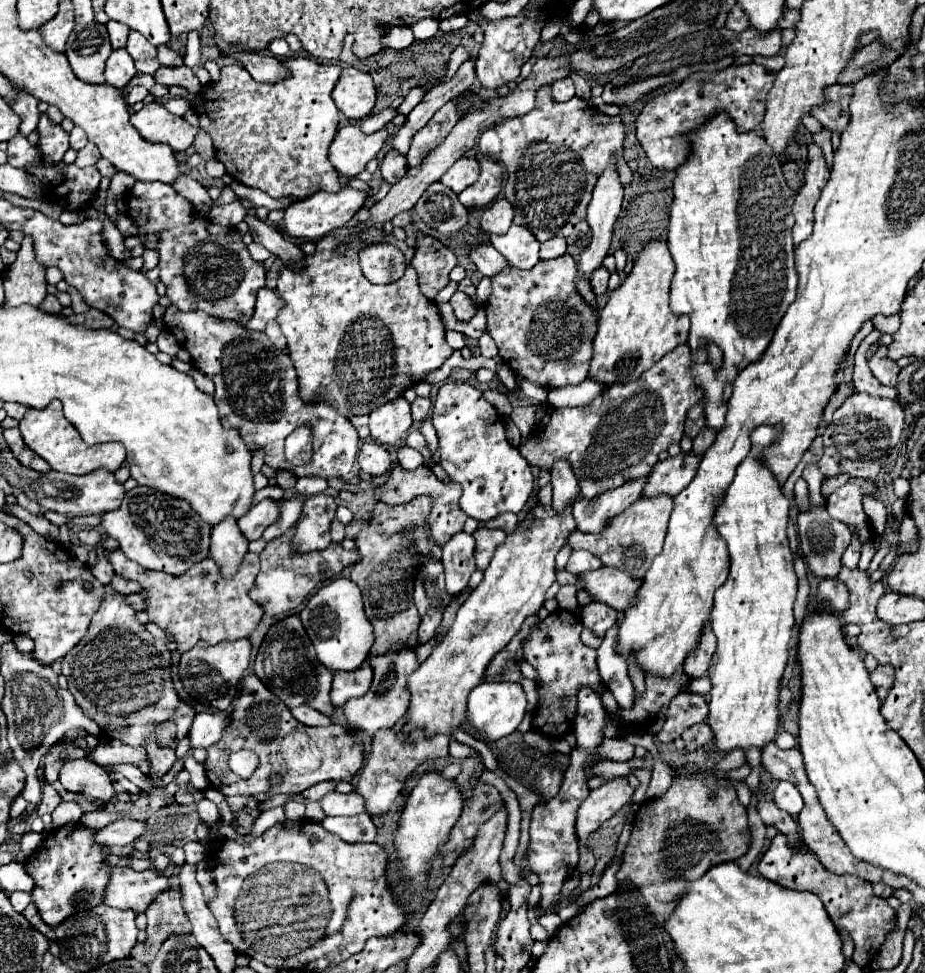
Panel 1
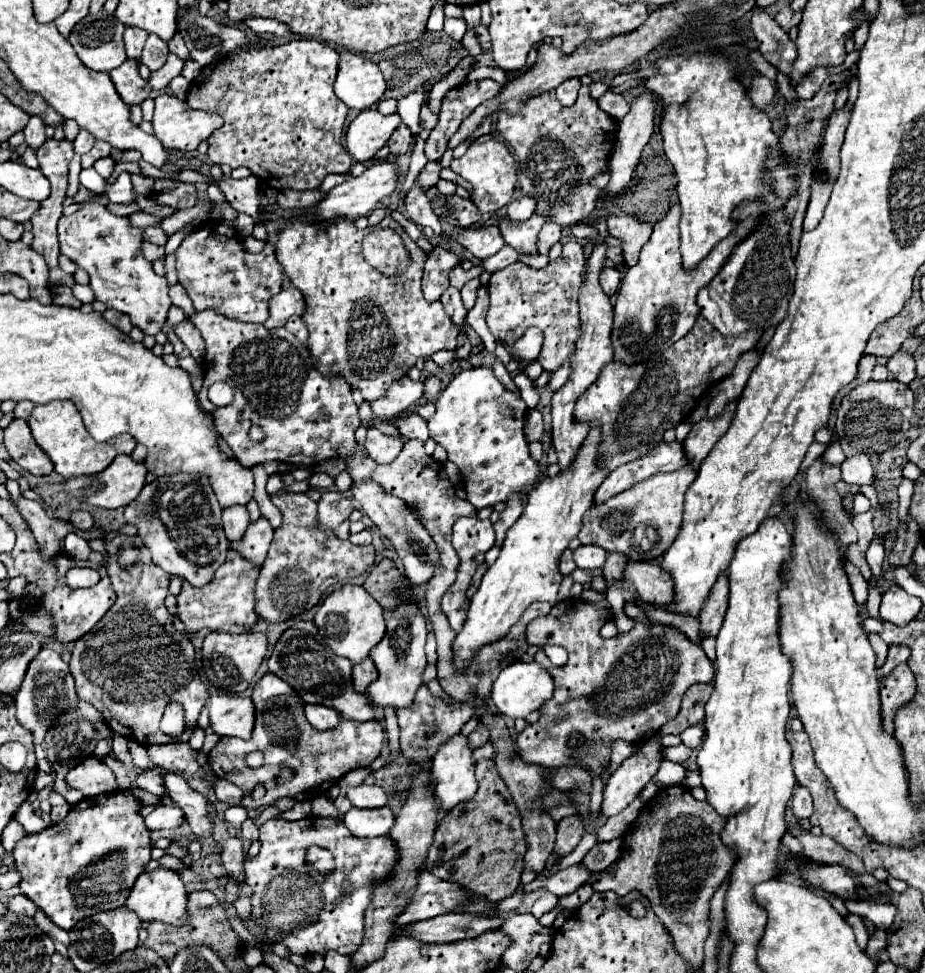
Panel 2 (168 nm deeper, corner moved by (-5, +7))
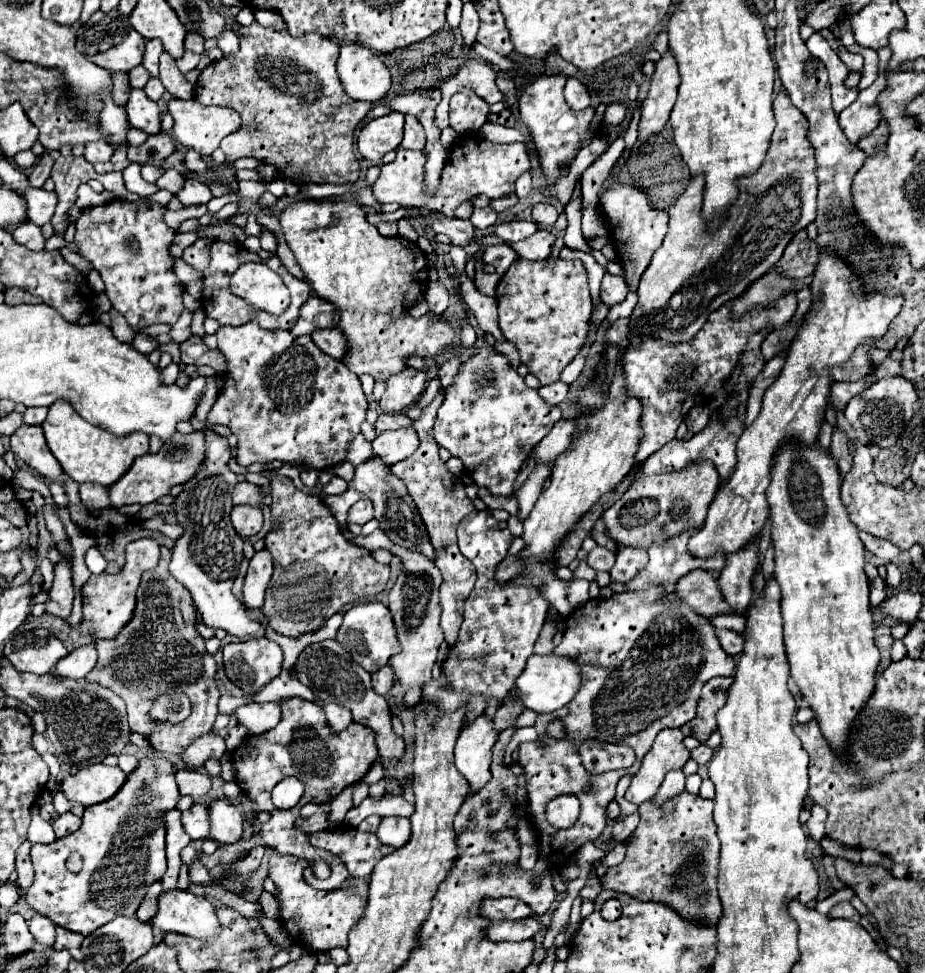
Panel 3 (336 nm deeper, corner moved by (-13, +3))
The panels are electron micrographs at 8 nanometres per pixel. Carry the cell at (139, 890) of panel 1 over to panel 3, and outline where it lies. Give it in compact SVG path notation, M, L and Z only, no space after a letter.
M180 888L164 890L158 896L158 910L150 924L162 932L178 932L202 940L218 934L218 918L212 902Z

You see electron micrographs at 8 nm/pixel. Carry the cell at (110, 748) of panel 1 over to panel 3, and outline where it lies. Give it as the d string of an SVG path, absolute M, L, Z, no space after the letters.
M206 734L206 736L194 740L194 744L190 744L190 748L184 748L182 760L188 768L196 770L196 768L204 766L206 760L220 760L224 754L226 754L224 738Z

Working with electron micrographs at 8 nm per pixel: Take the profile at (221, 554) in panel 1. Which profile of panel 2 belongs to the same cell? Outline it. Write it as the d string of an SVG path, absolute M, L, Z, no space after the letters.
M246 506L224 508L224 512L222 512L222 526L224 526L224 532L226 532L230 542L238 542L244 536L248 524L250 524L250 516L248 516Z

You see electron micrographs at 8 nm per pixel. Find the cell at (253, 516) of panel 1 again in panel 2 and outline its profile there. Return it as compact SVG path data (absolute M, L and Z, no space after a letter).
M260 518L258 522L252 522L240 542L232 542L232 548L242 554L246 560L250 560L256 566L262 566L272 542L274 530L268 524L266 518Z

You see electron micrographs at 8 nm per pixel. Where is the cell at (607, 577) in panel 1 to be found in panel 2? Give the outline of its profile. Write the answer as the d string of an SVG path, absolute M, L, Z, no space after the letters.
M630 562L624 578L628 578L636 586L644 602L658 606L658 604L670 604L674 600L674 580L658 564Z

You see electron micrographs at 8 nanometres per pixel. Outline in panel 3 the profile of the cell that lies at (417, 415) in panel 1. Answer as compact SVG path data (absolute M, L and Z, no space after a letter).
M450 358L448 362L442 364L442 368L438 372L438 376L442 380L442 388L450 388L450 382L454 382L454 378L456 378L456 374L460 370L460 364L462 362L458 358Z

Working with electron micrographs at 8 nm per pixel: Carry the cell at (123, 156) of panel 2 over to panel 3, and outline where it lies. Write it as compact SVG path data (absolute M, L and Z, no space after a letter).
M154 134L140 146L128 146L128 160L138 164L162 164L174 148L176 144L170 136Z

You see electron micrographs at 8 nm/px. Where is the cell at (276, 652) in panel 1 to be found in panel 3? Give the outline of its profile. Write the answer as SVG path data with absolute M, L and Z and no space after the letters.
M324 640L318 644L306 646L296 660L294 674L302 684L312 688L312 692L318 696L318 700L336 702L338 706L350 708L354 722L372 728L376 732L376 744L378 744L380 758L396 758L396 760L402 758L404 740L394 736L394 732L392 732L392 722L390 722L392 714L390 714L388 702L384 700L384 696L380 696L372 690L370 674L360 664L356 664L352 660L352 656L336 640Z

